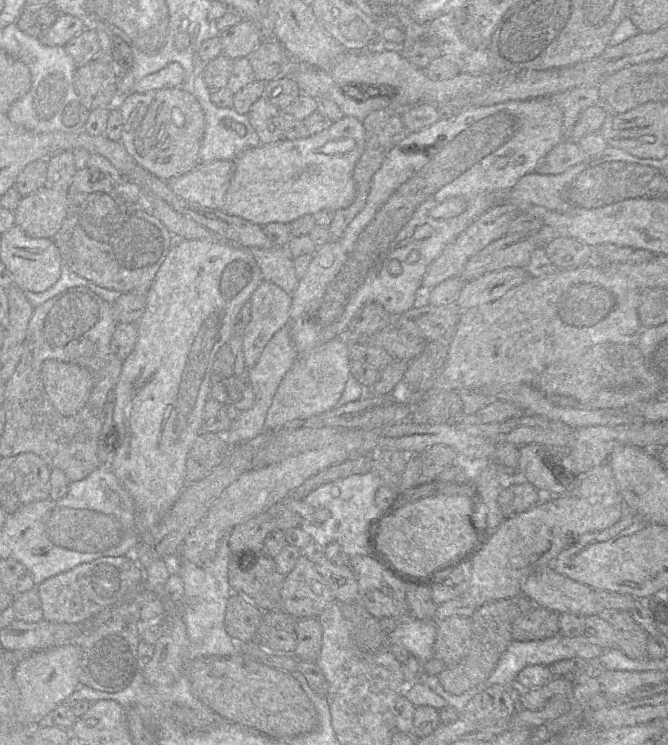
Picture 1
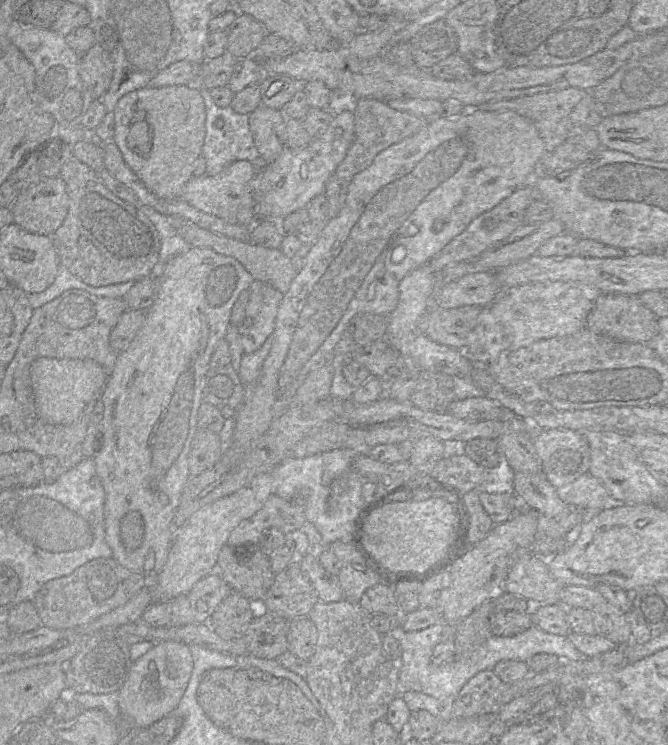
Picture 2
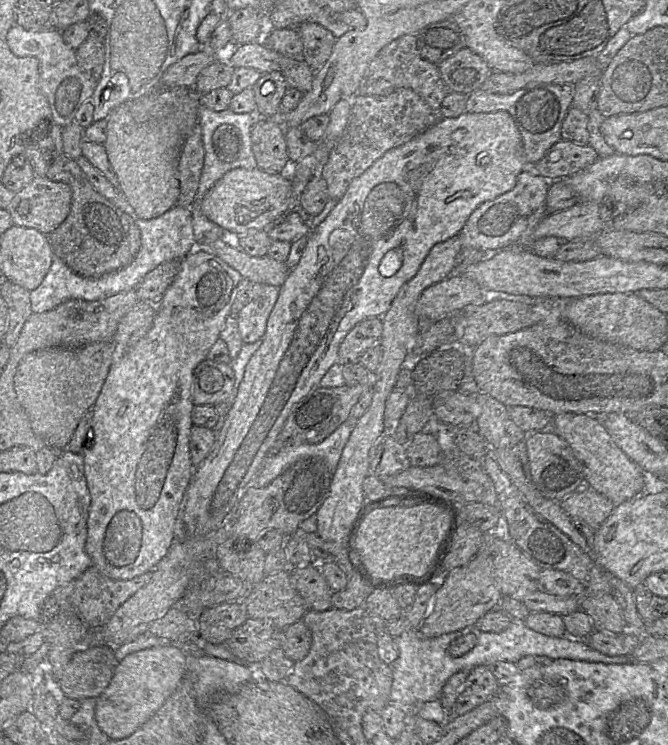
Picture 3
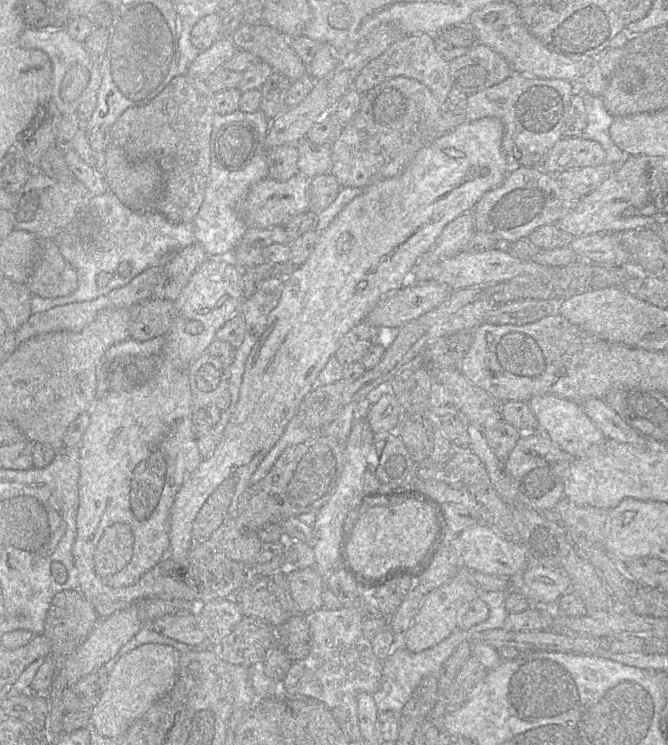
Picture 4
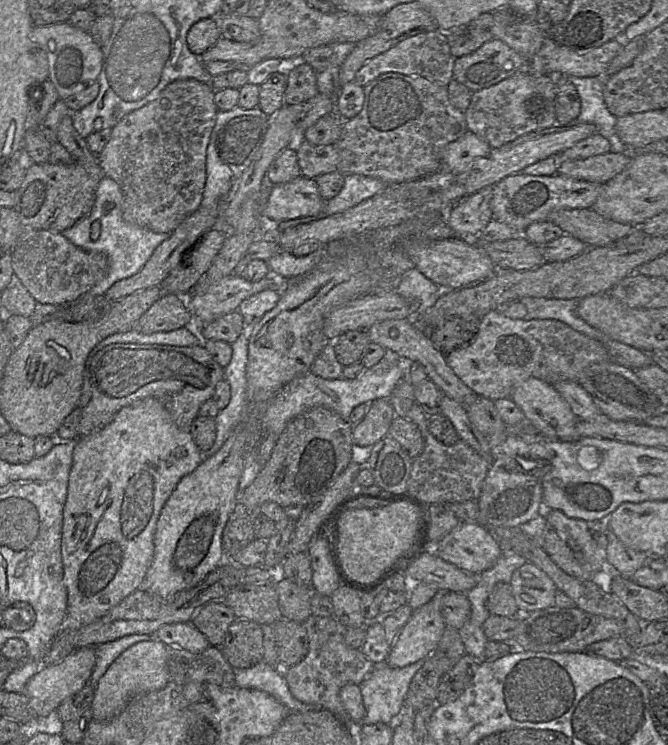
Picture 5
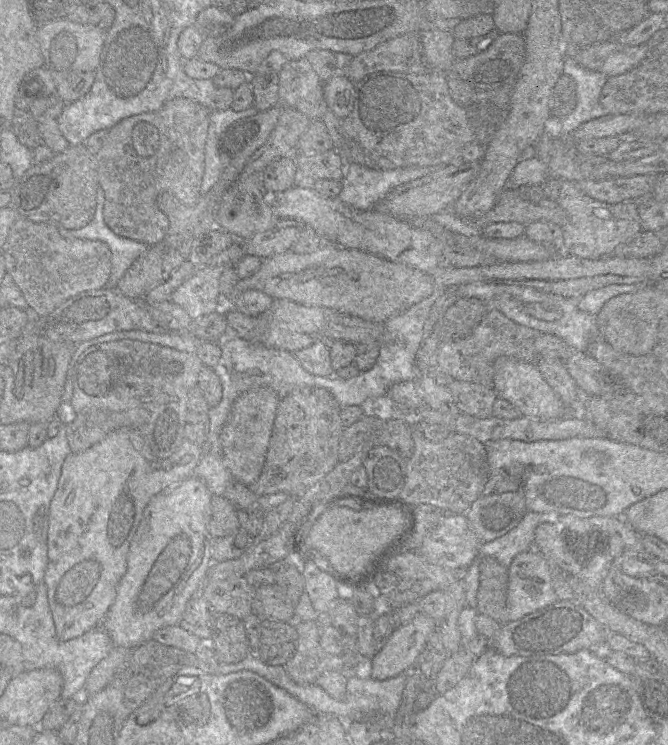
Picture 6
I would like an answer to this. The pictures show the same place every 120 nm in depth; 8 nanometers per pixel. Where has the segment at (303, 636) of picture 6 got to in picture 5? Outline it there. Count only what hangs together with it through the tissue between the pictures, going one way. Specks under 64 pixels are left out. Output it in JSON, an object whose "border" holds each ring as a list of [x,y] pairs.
{"border":[[[310,615],[303,625],[308,637],[308,652],[297,664],[284,671],[288,688],[300,702],[329,711],[345,726],[352,722],[344,708],[339,693],[343,686],[358,685],[374,670],[375,665],[360,649],[351,649],[344,642],[346,626],[334,615],[319,617]]]}

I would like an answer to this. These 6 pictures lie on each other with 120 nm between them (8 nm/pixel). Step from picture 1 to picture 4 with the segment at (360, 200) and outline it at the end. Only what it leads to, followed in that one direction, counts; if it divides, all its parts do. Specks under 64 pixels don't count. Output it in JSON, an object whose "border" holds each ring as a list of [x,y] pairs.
{"border":[[[407,77],[389,78],[362,94],[360,109],[354,115],[354,117],[347,124],[343,126],[340,136],[331,146],[332,166],[330,168],[330,173],[336,177],[341,187],[357,187],[357,188],[365,188],[368,185],[373,184],[375,182],[395,177],[398,174],[400,174],[411,163],[416,153],[420,149],[429,145],[434,140],[446,134],[447,132],[451,131],[462,122],[464,122],[464,116],[454,115],[449,110],[447,110],[447,108],[445,107],[445,103],[440,102],[436,98],[436,96],[432,93],[432,91],[421,82]]]}

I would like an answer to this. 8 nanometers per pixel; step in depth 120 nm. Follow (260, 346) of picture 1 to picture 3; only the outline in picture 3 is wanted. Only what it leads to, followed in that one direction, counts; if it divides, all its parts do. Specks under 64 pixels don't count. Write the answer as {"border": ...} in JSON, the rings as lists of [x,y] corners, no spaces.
{"border":[[[263,283],[252,286],[248,302],[238,314],[238,329],[243,343],[262,340],[279,291],[279,287]]]}

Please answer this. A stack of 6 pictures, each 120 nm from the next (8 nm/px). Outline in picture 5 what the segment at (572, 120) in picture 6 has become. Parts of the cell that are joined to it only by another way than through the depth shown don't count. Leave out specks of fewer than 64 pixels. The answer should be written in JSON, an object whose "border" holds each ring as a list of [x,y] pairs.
{"border":[[[558,77],[569,79],[576,87],[581,111],[570,124],[590,123],[596,126],[597,133],[605,137],[611,145],[612,153],[620,153],[630,158],[636,155],[636,148],[623,143],[616,133],[618,118],[607,108],[604,100],[606,78],[603,77]]]}

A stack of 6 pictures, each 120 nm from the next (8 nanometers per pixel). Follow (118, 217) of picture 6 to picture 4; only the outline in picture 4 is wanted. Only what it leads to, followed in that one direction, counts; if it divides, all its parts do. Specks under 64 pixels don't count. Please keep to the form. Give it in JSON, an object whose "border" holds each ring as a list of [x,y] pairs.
{"border":[[[181,75],[173,78],[149,102],[126,109],[112,126],[112,141],[123,148],[131,161],[153,158],[162,170],[164,184],[157,211],[172,223],[192,222],[203,202],[210,167],[210,136],[215,109],[213,92],[203,80]]]}

